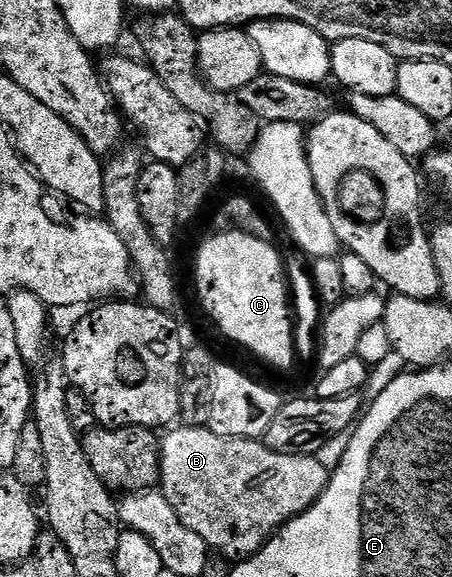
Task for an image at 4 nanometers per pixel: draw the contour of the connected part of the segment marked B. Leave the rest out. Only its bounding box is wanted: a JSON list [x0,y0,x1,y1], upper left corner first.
[159,425,331,561]

